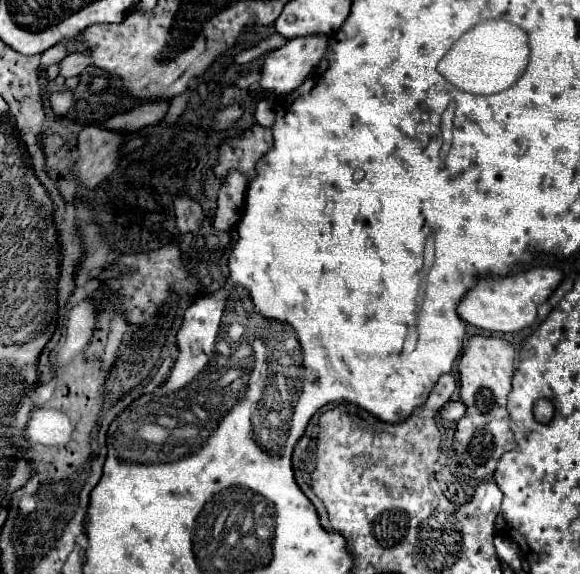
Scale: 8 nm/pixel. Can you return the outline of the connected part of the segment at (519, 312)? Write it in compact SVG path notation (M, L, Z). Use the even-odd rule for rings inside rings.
M531 267L523 273L511 273L505 279L481 281L461 299L459 315L469 325L475 325L485 331L497 333L513 333L525 327L531 327L537 321L537 307L547 303L551 293L561 285L563 271L557 267Z

